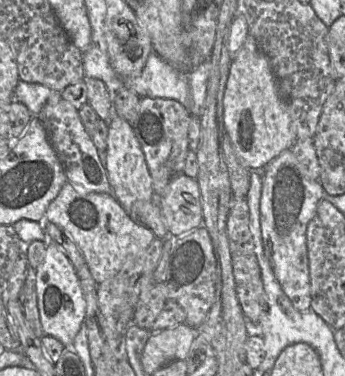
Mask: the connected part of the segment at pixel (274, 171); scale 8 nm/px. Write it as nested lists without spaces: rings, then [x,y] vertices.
[[[291,148],[284,150],[280,155],[267,163],[262,170],[260,224],[264,253],[277,281],[279,282],[283,292],[290,300],[292,306],[298,311],[306,311],[311,309],[306,231],[308,223],[316,213],[318,204],[322,199],[324,199],[327,193],[319,180],[313,181],[305,176],[305,168],[298,162],[291,151]]]

